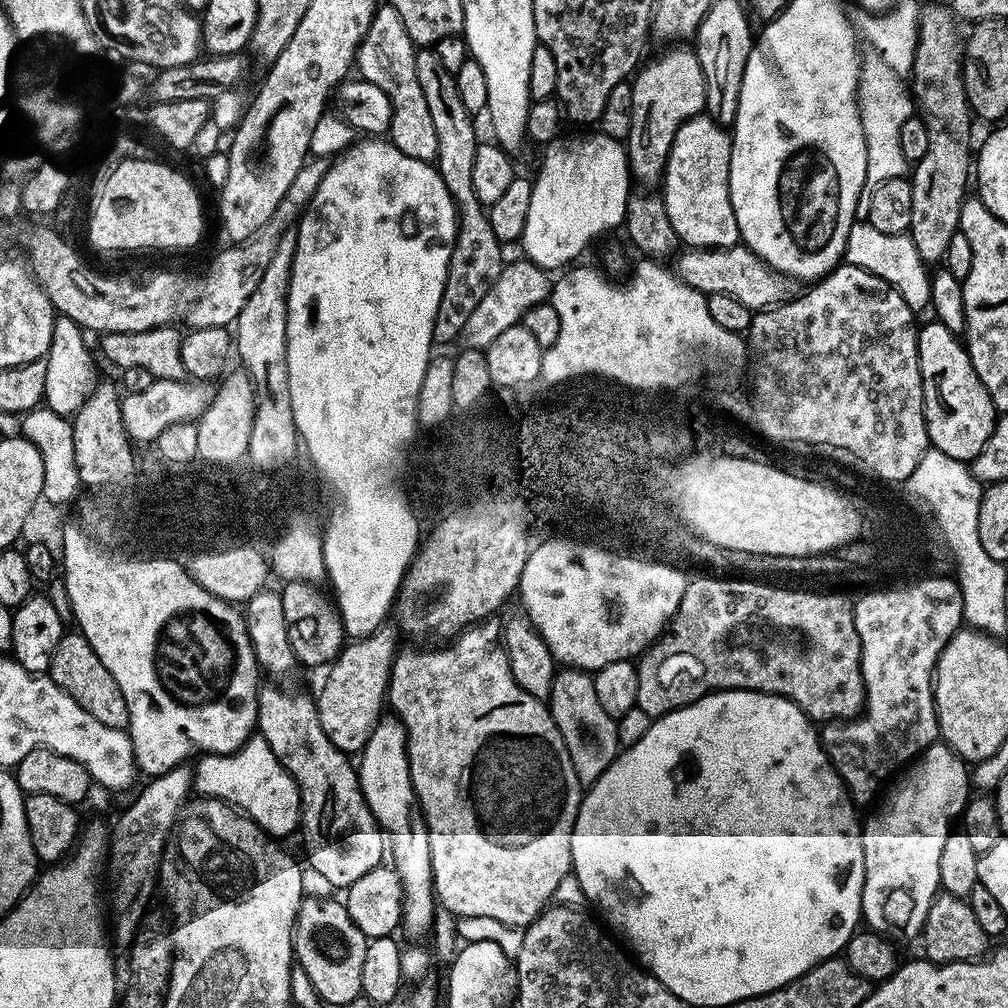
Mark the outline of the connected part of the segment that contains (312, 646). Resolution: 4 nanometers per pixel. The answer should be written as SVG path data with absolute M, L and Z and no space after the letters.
M302 582L285 583L280 592L282 614L286 618L286 630L290 638L290 646L296 655L297 665L305 664L308 668L316 668L319 664L331 665L340 655L345 643L344 623L340 620L339 611L311 584Z

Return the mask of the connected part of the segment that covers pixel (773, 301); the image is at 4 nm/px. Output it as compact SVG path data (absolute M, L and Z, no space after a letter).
M743 246L684 250L675 257L674 263L676 263L675 274L682 282L686 282L686 286L694 286L694 290L705 294L710 292L730 294L730 298L738 298L742 306L753 310L773 307L789 299L794 292L791 283L782 282L777 273L773 272L764 261L759 260L749 248Z

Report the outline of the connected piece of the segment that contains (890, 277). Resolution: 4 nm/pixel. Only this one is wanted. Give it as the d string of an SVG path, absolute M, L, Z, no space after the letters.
M857 222L852 225L848 235L844 260L882 278L890 286L894 286L894 290L898 290L898 294L902 294L902 298L906 298L906 306L910 306L913 313L920 314L923 308L925 311L931 305L930 276L918 250L914 250L911 236L882 234L882 230L874 230L874 226L870 226L867 222Z

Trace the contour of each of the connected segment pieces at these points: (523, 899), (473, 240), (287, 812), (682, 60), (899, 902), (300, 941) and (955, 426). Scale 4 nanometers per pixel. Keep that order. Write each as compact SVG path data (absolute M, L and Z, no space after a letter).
M489 618L481 620L479 624L474 624L470 628L464 629L459 636L455 637L451 642L445 643L443 646L436 646L433 652L419 652L416 648L408 648L397 651L396 659L392 661L392 674L388 677L388 694L386 697L390 708L393 708L395 719L399 720L405 728L405 738L408 744L408 758L410 778L413 780L413 788L416 791L416 800L420 803L420 811L424 813L424 821L428 827L428 837L430 838L430 860L432 862L432 885L436 891L436 898L439 904L446 906L451 910L457 918L492 918L497 922L504 923L508 927L523 930L529 924L535 922L537 916L549 907L552 895L560 888L560 883L564 879L569 879L572 872L572 831L576 825L578 818L578 810L582 799L582 786L578 782L578 774L574 774L574 762L570 762L570 750L566 750L566 742L562 742L562 734L558 730L558 726L554 722L549 705L545 701L534 698L526 690L522 690L522 686L514 678L514 674L510 668L508 654L504 649L502 639L502 624L499 619Z
M424 46L417 51L414 58L414 74L418 74L418 83L422 86L422 94L426 98L426 106L430 106L430 118L434 122L434 131L438 134L438 154L434 167L440 173L442 182L450 194L456 207L456 241L450 254L450 262L446 270L446 282L442 290L442 298L438 302L438 314L434 314L433 341L437 345L459 341L462 326L474 314L478 302L486 298L486 290L494 286L498 274L502 274L506 257L500 240L494 238L494 230L490 227L487 207L478 202L478 194L474 194L472 168L478 137L473 113L466 110L466 105L458 95L458 86L453 73L442 66L435 47Z
M253 734L237 752L228 752L225 756L204 754L199 759L200 761L192 768L192 792L197 797L209 800L225 800L233 808L238 808L245 816L249 816L263 832L268 833L269 837L288 836L295 828L297 831L302 820L300 789L296 787L296 779L288 773L288 769L280 765L264 736Z
M684 46L665 48L668 49L661 56L654 57L648 65L645 63L631 81L632 125L626 141L628 171L640 186L659 185L663 181L674 134L678 134L687 120L704 112L706 86L695 51L688 49L687 52Z
M943 742L932 744L911 766L903 769L904 777L893 786L884 805L862 824L864 851L864 885L860 911L871 931L893 941L912 940L921 935L932 900L938 894L938 858L950 831L952 819L959 817L970 799L970 768L954 749Z
M305 895L292 931L292 951L299 971L310 978L310 984L314 990L318 990L325 1005L342 1006L361 996L362 966L366 959L368 941L362 930L350 922L350 914L339 899Z
M929 322L925 328L923 325L919 329L918 350L928 443L942 450L942 454L950 454L950 458L971 462L996 429L998 409L986 386L982 386L968 357L968 349L958 339L957 333L946 330L946 326L941 324Z

